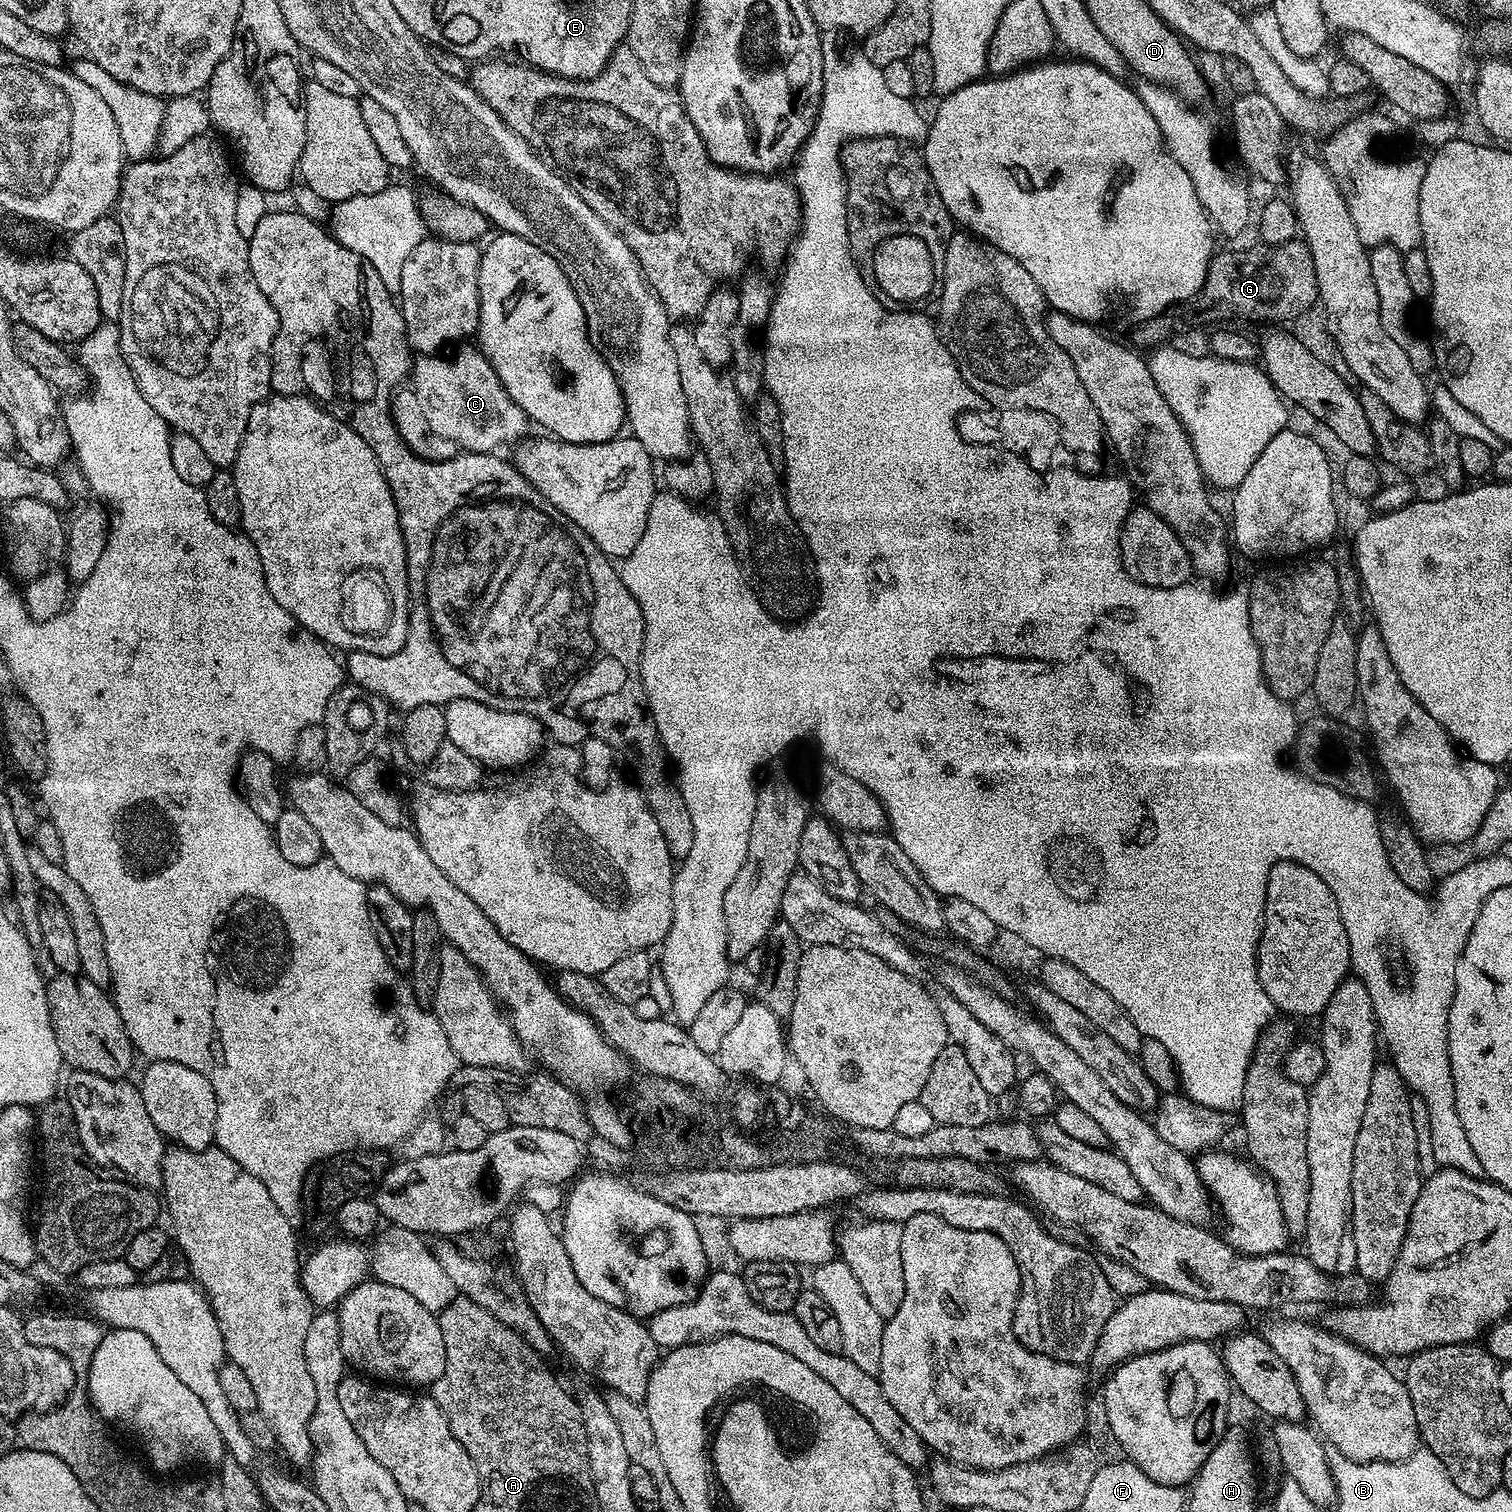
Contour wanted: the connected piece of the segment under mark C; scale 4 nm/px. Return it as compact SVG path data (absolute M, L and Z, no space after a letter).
M460 352L457 356L448 354L420 354L415 357L410 373L410 384L416 391L416 400L424 411L424 420L428 428L440 440L449 440L453 449L464 452L487 452L500 450L503 444L515 445L525 439L527 428L530 428L528 415L516 405L514 398L506 392L506 386L498 378L494 366L485 358L483 352Z

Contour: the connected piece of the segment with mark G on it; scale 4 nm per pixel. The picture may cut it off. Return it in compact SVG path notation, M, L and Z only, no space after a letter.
M1303 239L1255 247L1244 248L1241 252L1217 251L1213 255L1212 261L1208 263L1208 273L1202 289L1202 301L1210 319L1228 320L1231 316L1237 316L1240 320L1292 320L1302 315L1311 304L1317 303L1314 262Z

